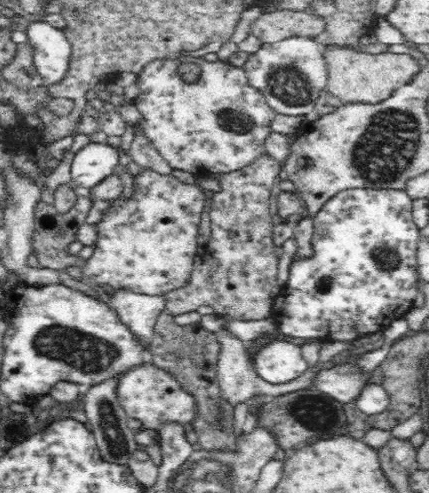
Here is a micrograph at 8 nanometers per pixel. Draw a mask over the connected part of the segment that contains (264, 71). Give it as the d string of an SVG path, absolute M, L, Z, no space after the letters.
M313 38L283 39L271 44L262 44L251 53L243 67L249 84L265 95L265 100L277 113L306 115L314 109L319 92L327 83L326 60L323 44Z

